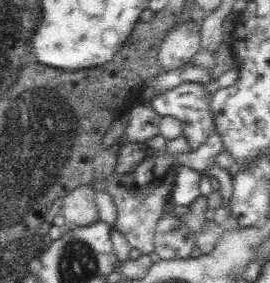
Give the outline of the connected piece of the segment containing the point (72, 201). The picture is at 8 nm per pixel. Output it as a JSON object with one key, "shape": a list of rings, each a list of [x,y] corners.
{"shape":[[[86,185],[73,189],[63,197],[60,216],[63,218],[64,228],[85,226],[100,219],[94,193],[92,185]]]}

